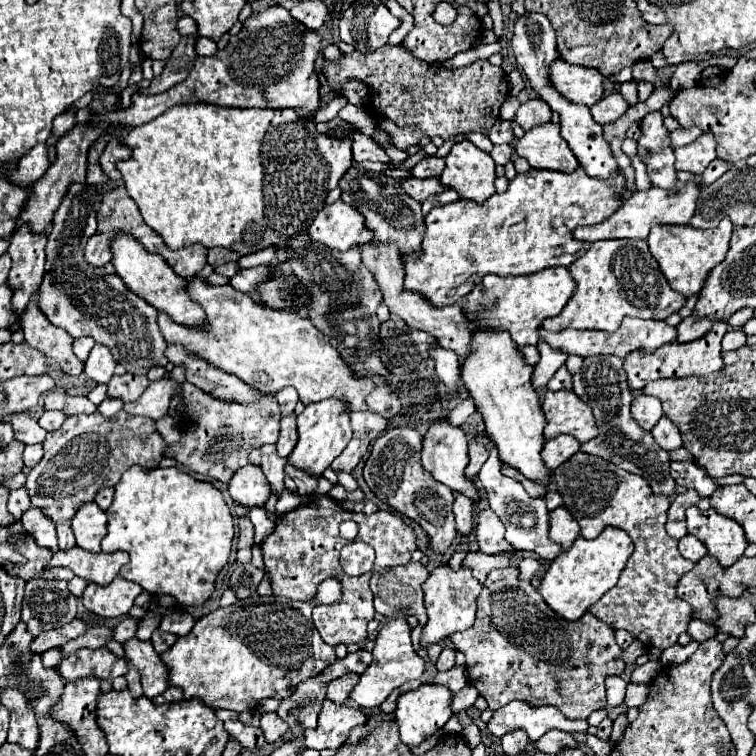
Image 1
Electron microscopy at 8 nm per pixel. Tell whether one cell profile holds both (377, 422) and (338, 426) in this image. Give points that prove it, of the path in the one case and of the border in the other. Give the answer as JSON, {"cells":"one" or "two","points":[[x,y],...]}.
{"cells":"two","points":[[330,468],[331,463],[335,461],[338,454],[342,453],[350,438],[352,438],[350,430],[352,412]]}

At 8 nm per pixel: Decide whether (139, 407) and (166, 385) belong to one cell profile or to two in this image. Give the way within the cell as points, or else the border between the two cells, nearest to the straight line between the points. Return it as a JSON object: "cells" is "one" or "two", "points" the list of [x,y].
{"cells":"one","points":[[152,396]]}

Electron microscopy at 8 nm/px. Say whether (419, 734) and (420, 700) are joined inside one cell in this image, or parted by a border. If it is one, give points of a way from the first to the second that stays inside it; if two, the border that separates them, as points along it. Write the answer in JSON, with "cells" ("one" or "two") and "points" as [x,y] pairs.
{"cells":"one","points":[[418,716]]}

